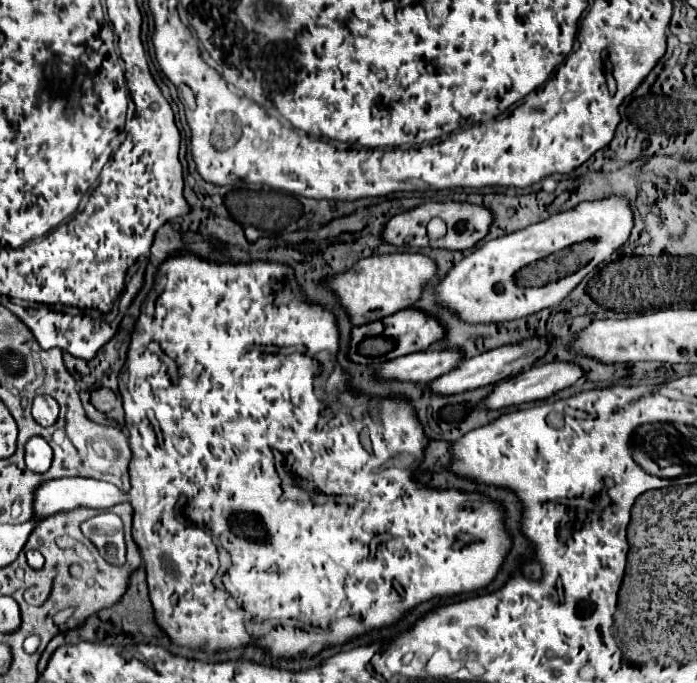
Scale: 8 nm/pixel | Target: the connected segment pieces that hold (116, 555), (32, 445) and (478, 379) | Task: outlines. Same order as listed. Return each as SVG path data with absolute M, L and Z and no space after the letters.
M103 512L81 524L81 532L99 548L99 554L113 564L125 562L123 522L117 514Z
M33 436L27 442L27 456L29 456L29 470L33 470L33 472L47 472L49 466L51 466L53 450L51 450L51 446L43 438Z
M531 338L531 340L525 340L521 344L501 346L501 348L495 348L491 352L483 352L483 354L479 354L475 358L459 362L457 368L449 370L445 376L439 376L437 380L431 380L429 390L433 394L439 394L439 396L453 396L453 394L461 394L461 392L467 392L467 390L487 386L487 384L497 384L503 378L519 374L521 370L531 366L537 358L541 358L547 352L547 348L549 348L549 344L547 344L545 338Z

